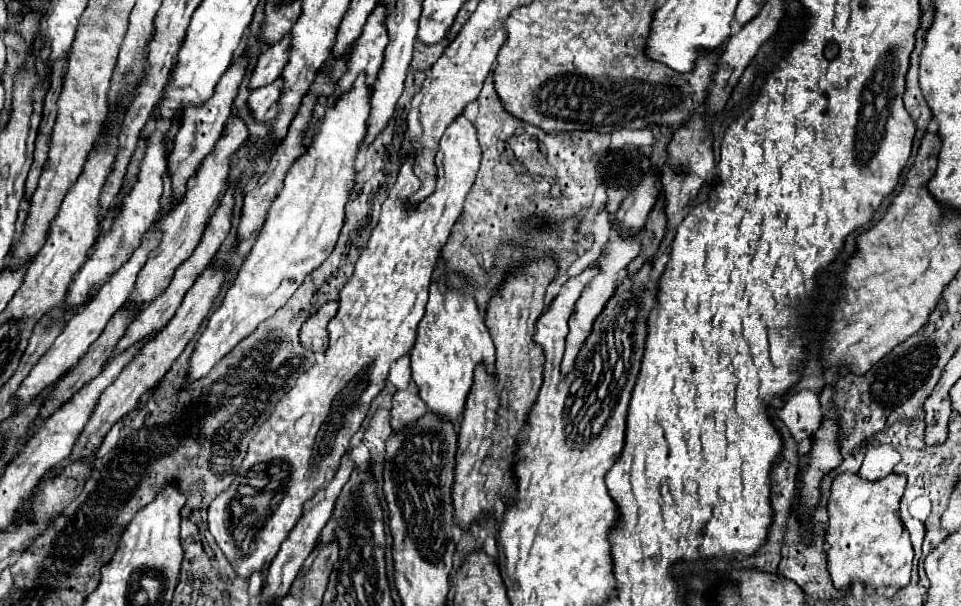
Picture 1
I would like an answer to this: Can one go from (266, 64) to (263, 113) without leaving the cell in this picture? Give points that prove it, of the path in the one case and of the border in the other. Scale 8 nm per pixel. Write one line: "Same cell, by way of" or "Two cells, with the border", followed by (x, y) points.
Two cells, with the border (252, 90), (258, 89), (259, 87), (265, 87), (265, 85), (273, 84), (277, 79), (280, 78)

